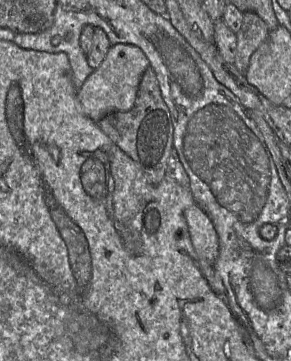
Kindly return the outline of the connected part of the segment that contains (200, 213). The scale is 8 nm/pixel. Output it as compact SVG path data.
M194 203L184 210L194 250L200 258L214 264L219 252L218 234L208 215Z

